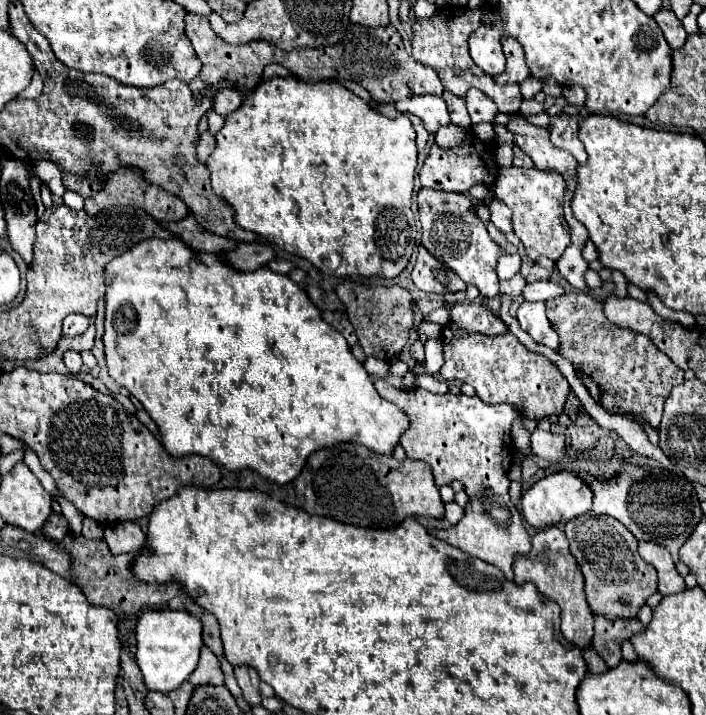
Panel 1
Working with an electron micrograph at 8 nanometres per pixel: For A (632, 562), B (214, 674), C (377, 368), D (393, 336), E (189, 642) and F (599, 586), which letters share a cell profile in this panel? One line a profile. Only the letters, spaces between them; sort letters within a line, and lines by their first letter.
A F
B
C
D
E

